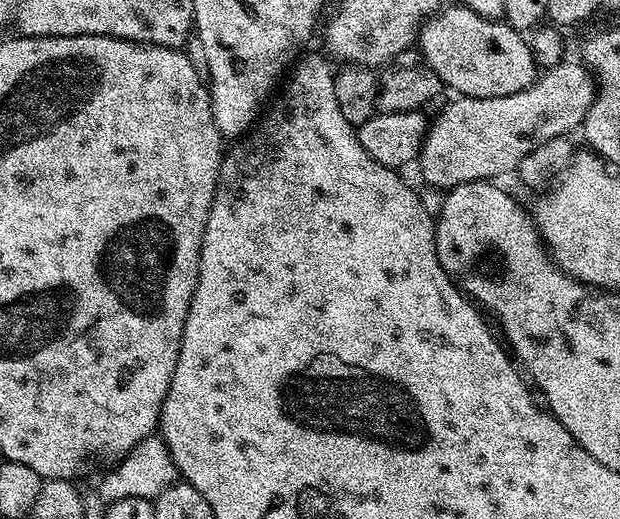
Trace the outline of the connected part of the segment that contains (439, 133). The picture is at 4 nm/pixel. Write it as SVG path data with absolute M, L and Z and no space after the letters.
M563 59L556 65L549 66L524 91L516 91L516 95L503 97L464 97L455 96L438 113L438 118L429 122L426 137L422 140L422 152L418 154L417 164L422 164L422 177L427 186L438 191L449 191L469 181L485 181L502 179L505 173L513 174L517 170L520 159L528 155L540 143L553 137L564 137L581 126L583 119L594 102L596 82L593 73L582 64L581 60Z

